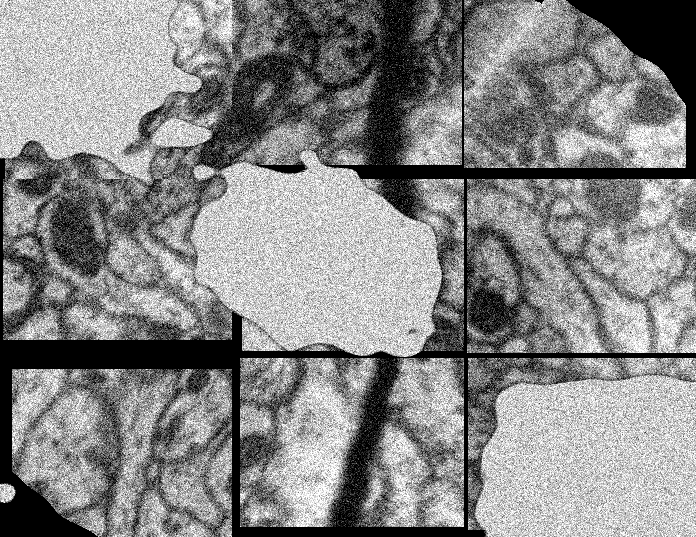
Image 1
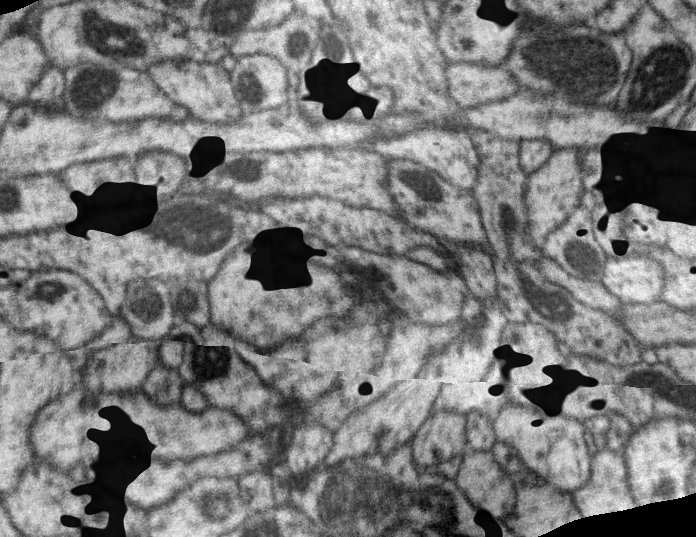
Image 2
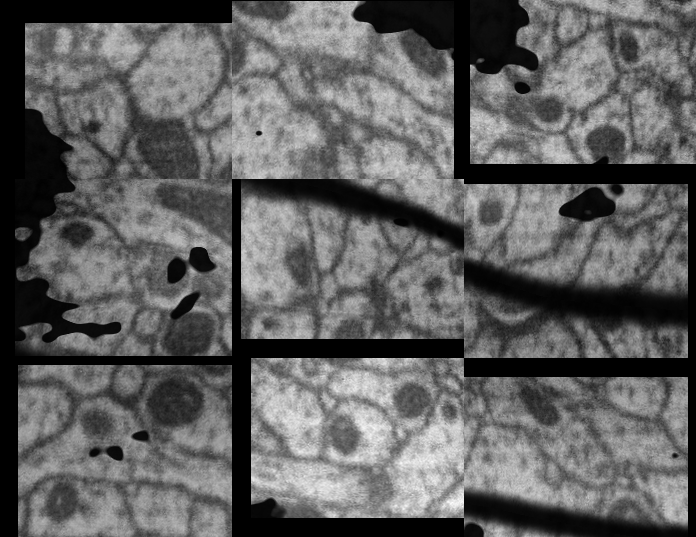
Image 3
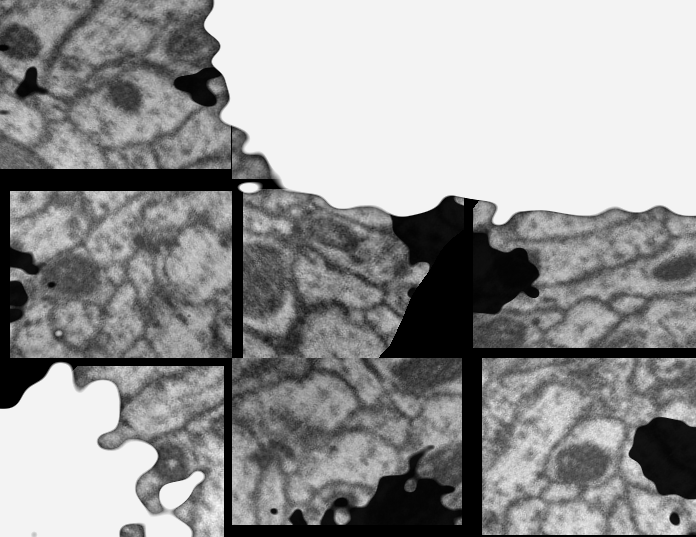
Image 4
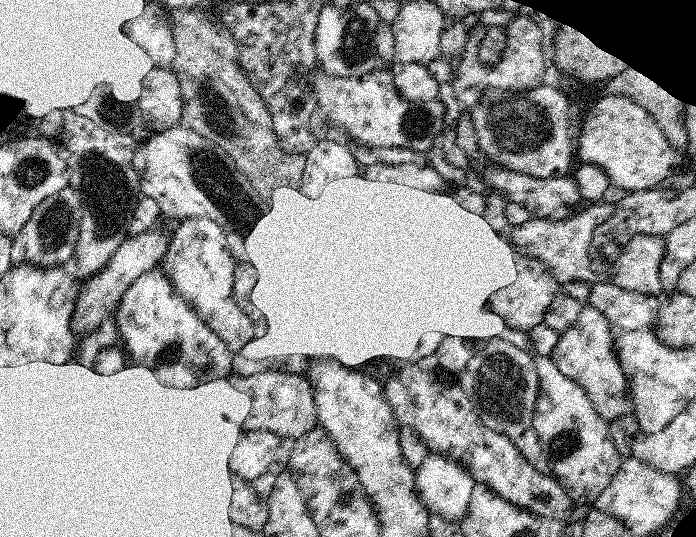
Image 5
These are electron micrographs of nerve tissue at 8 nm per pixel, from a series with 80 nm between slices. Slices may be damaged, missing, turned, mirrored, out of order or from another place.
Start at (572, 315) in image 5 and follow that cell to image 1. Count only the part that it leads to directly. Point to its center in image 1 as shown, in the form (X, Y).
(546, 343)

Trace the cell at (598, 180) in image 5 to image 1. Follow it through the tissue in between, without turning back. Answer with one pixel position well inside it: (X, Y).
(565, 234)

